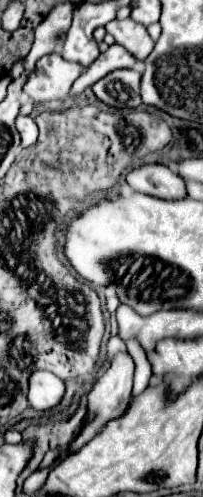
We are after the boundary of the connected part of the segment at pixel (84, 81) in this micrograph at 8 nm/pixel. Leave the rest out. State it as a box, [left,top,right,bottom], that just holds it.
[72,43,136,93]

